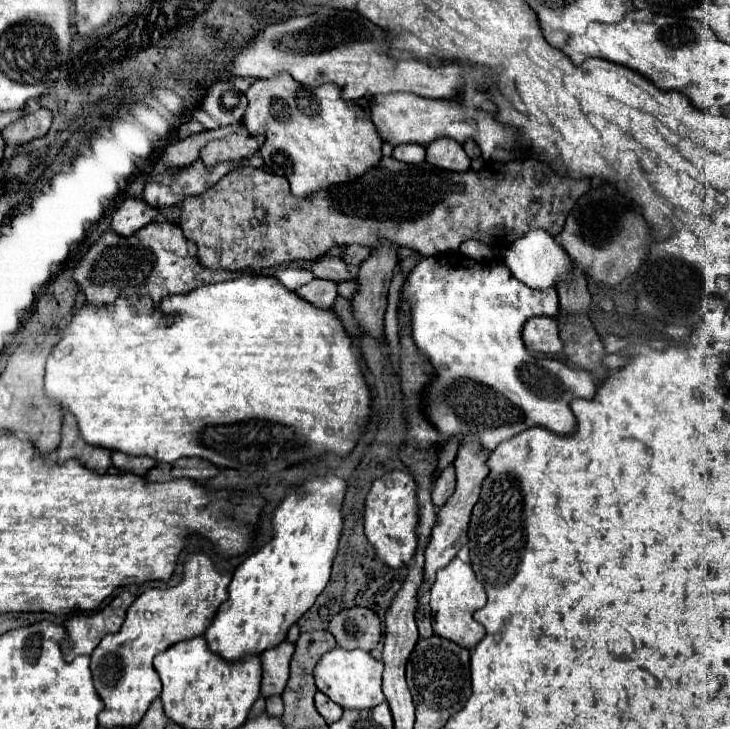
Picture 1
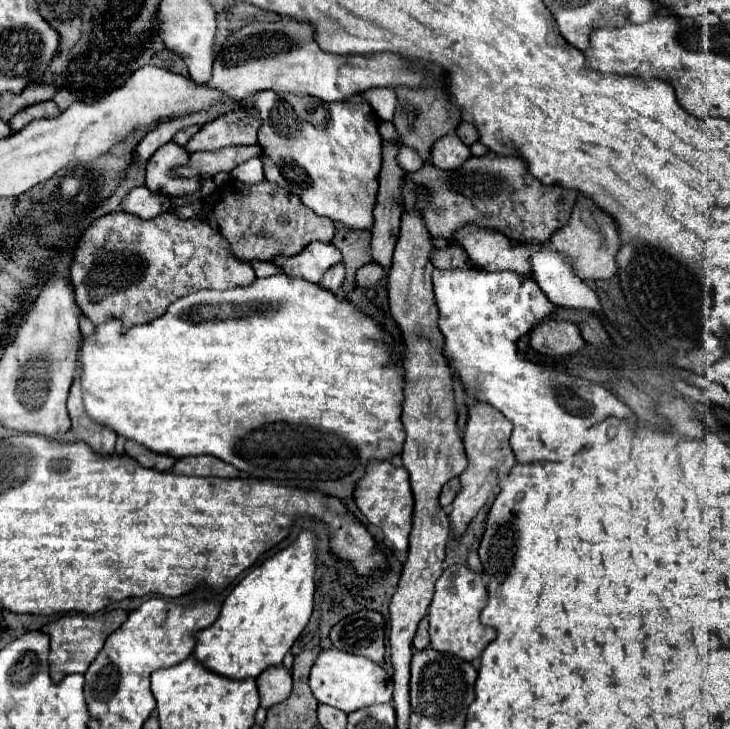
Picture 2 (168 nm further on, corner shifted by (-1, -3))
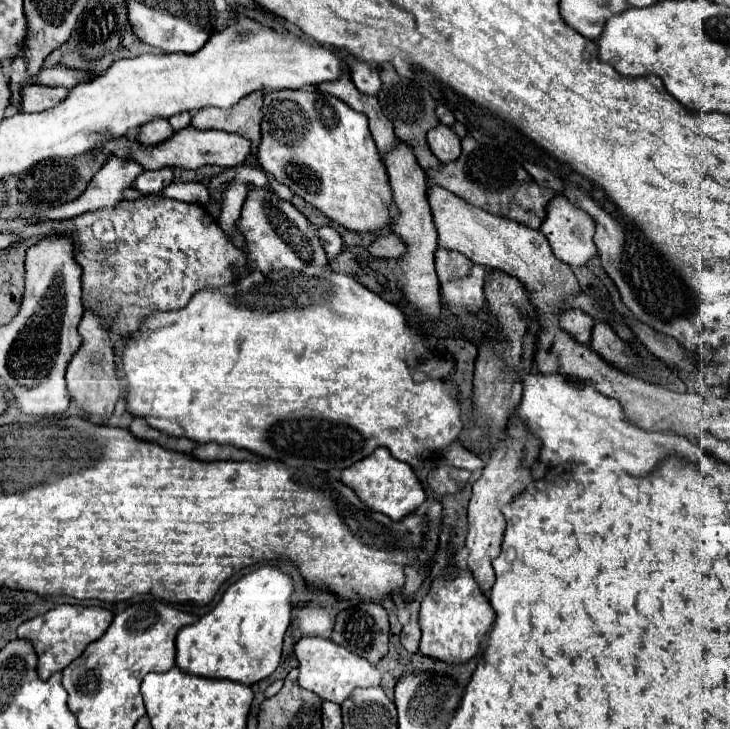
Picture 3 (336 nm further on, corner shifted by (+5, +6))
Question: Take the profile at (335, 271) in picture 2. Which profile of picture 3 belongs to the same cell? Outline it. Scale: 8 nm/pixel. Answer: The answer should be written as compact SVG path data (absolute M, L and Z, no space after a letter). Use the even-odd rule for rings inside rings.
M320 226L318 228L318 236L320 236L320 242L328 254L328 258L332 260L336 254L340 254L342 250L342 238L340 234L332 228L332 226Z

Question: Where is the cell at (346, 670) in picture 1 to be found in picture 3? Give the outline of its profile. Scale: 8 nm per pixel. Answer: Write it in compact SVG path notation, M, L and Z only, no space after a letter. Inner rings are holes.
M300 638L294 644L294 656L298 660L298 670L300 670L298 682L300 682L300 686L322 696L322 700L342 704L342 700L346 700L346 696L350 696L350 692L354 688L380 686L380 672L368 660L348 652L346 648L334 644L332 640Z

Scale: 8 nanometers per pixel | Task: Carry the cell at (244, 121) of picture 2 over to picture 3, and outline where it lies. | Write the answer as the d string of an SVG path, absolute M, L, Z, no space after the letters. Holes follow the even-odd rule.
M252 92L242 98L234 108L202 108L192 116L192 124L202 130L224 130L240 134L250 140L252 146L260 144L260 122L262 122L262 92Z

